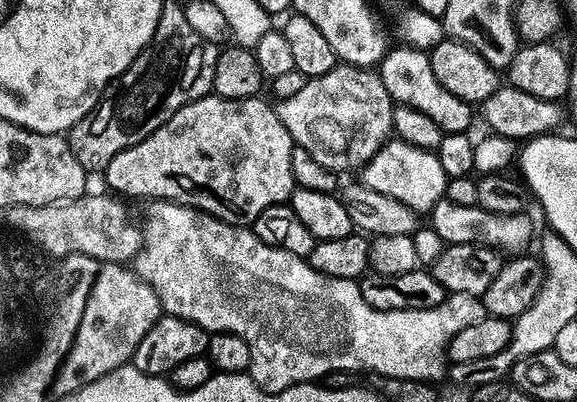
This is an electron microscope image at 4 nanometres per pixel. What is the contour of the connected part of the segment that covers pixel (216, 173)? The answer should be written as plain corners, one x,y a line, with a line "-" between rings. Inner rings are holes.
216,95
200,97
175,111
159,131
151,131
147,139
119,151
103,170
103,178
114,194
122,198
149,197
153,201
174,201
209,213
228,225
252,226
259,211
288,202
295,188
291,175
291,151
294,143
287,127
279,119
276,108
261,101
260,96
247,99
223,99

